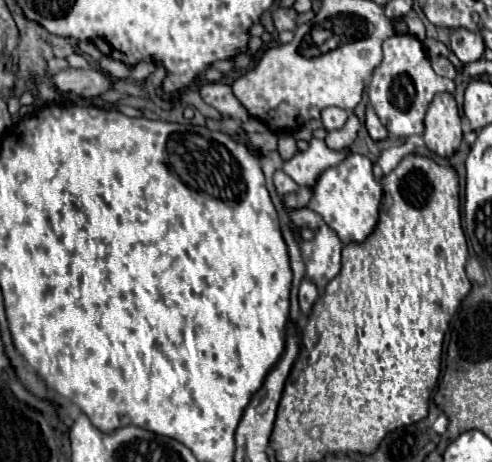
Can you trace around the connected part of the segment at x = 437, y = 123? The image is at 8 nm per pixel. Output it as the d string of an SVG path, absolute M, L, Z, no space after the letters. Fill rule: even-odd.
M438 94L424 120L424 144L442 158L450 158L462 142L462 120L450 94Z

